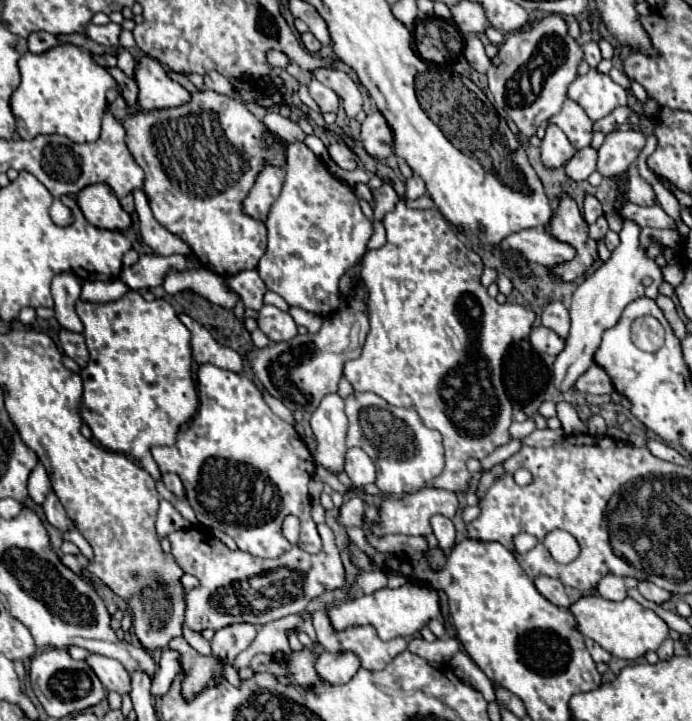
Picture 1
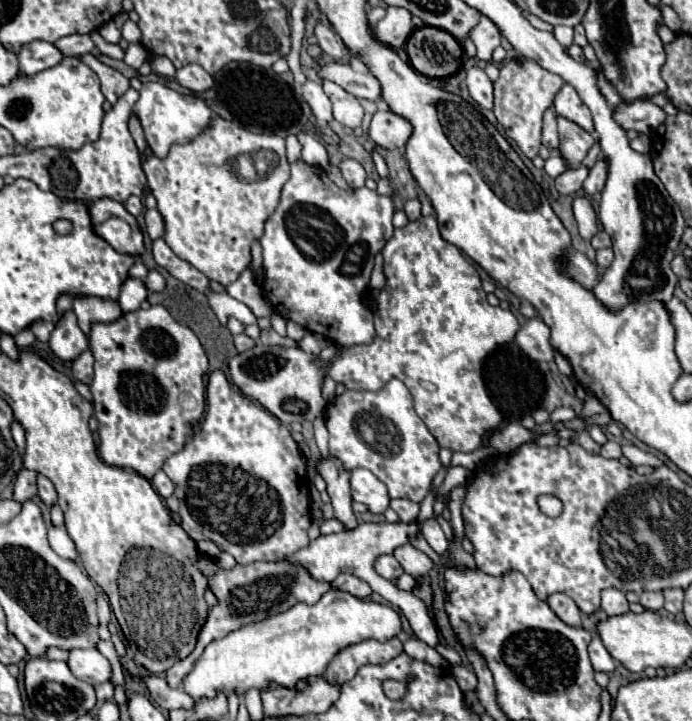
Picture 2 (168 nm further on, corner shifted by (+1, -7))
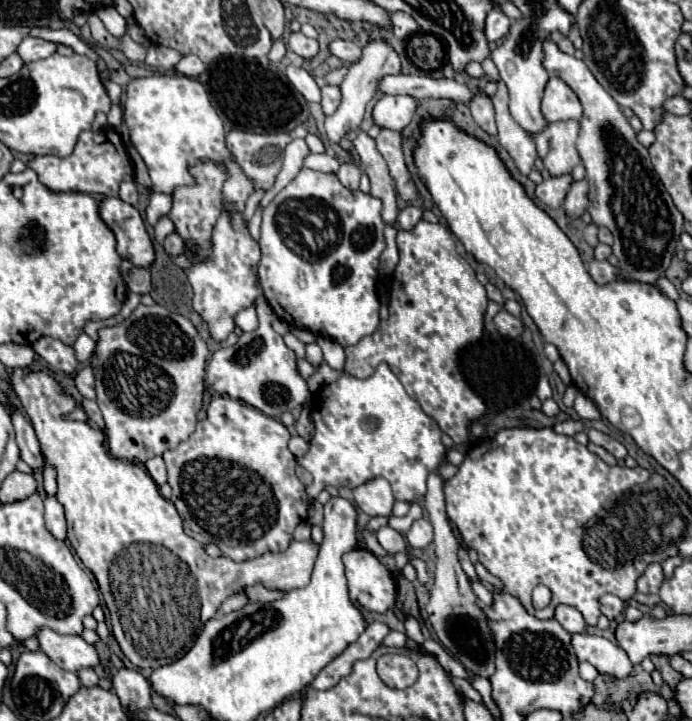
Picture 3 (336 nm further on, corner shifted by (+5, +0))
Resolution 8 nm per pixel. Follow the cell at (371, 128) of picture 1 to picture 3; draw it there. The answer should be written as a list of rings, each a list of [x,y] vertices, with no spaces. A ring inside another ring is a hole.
[[[383,94],[373,110],[373,120],[381,128],[389,130],[403,130],[415,116],[417,102],[415,98],[407,98],[403,94],[389,96]]]

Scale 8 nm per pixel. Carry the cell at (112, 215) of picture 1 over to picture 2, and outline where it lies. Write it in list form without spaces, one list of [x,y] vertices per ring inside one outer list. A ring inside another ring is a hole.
[[[97,199],[89,205],[91,225],[95,233],[105,239],[115,251],[141,255],[143,253],[143,233],[131,213],[123,203],[111,199]]]

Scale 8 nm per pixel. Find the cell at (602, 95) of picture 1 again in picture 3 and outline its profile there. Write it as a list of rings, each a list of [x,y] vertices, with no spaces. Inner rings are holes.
[[[549,78],[543,100],[541,100],[541,110],[547,122],[557,122],[557,120],[579,120],[583,110],[581,102],[575,96],[575,92],[559,78]]]

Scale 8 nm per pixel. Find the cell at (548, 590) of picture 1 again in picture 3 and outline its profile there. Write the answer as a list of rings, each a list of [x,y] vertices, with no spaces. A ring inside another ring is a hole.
[[[565,604],[557,606],[557,610],[555,610],[555,620],[557,620],[569,634],[581,634],[581,632],[585,632],[585,628],[587,628],[581,612],[575,610],[575,608],[571,608],[571,606],[565,606]]]

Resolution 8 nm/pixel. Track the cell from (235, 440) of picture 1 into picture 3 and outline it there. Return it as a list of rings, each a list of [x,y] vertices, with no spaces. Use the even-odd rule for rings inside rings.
[[[213,396],[207,418],[197,422],[195,432],[163,454],[169,486],[173,488],[171,502],[183,520],[185,532],[203,544],[217,544],[223,556],[229,556],[235,562],[245,562],[263,556],[265,552],[283,552],[293,540],[295,526],[307,518],[309,510],[309,496],[295,474],[297,460],[287,448],[289,438],[291,436],[281,422],[239,400]]]

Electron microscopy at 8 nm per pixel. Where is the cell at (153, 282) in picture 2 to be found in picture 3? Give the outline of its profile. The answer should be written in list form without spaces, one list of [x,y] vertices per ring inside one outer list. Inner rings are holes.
[[[131,268],[125,282],[127,282],[127,288],[135,294],[149,294],[151,292],[151,274],[147,268]]]

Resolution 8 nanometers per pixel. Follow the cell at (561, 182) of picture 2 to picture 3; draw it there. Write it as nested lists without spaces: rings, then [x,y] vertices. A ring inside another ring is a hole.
[[[559,176],[559,178],[547,178],[535,188],[535,196],[549,208],[559,208],[563,204],[563,198],[567,194],[567,188],[571,186],[571,176]]]

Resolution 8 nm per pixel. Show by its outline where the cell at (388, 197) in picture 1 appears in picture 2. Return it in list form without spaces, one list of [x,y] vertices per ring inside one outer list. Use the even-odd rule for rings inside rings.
[[[303,159],[291,163],[291,177],[283,187],[281,203],[265,221],[265,233],[261,237],[265,273],[263,293],[273,309],[307,331],[337,341],[341,347],[371,343],[375,333],[373,313],[361,303],[361,293],[369,285],[375,255],[393,237],[393,211],[395,205],[391,197],[383,197],[369,189],[355,189],[351,195],[329,181],[321,169],[305,163]],[[363,197],[379,197],[379,201],[363,201]]]

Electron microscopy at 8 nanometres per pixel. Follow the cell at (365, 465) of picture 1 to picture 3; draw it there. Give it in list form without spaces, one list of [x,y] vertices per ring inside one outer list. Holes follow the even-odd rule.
[[[375,478],[359,488],[353,490],[353,496],[355,496],[355,504],[369,516],[369,518],[375,518],[375,516],[391,516],[391,510],[393,510],[393,492],[391,492],[391,486],[385,478]]]

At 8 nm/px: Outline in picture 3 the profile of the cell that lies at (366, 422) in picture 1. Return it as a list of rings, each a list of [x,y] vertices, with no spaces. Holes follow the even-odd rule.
[[[379,364],[369,378],[355,378],[343,374],[335,382],[325,384],[313,394],[311,420],[315,426],[311,450],[299,460],[299,464],[313,474],[313,484],[307,488],[311,498],[317,498],[319,492],[327,486],[345,486],[349,490],[355,490],[357,486],[363,486],[373,478],[385,478],[393,488],[395,500],[411,502],[415,498],[423,498],[423,494],[427,492],[427,476],[441,464],[447,450],[441,442],[441,428],[437,426],[437,422],[427,416],[413,398],[407,396],[403,384],[389,370],[387,364]]]

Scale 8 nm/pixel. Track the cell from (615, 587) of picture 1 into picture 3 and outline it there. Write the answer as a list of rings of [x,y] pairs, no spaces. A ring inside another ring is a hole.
[[[605,594],[601,598],[601,612],[609,618],[609,620],[617,620],[623,616],[625,610],[625,602],[613,594]]]

